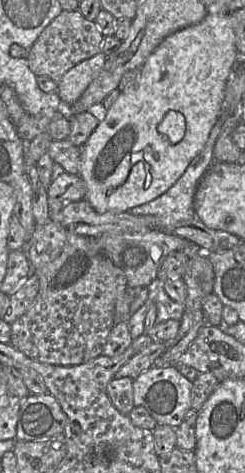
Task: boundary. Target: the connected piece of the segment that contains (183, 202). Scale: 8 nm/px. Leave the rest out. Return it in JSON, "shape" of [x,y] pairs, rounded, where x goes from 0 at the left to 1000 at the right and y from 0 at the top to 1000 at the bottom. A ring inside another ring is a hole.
{"shape":[[[882,254],[824,319],[780,340],[751,368],[690,402],[604,429],[535,440],[522,448],[551,457],[616,455],[649,461],[657,465],[657,488],[678,493],[698,493],[722,480],[722,471],[784,465],[800,459],[792,446],[796,404],[816,381],[873,342],[873,311],[910,268],[902,254]]]}

